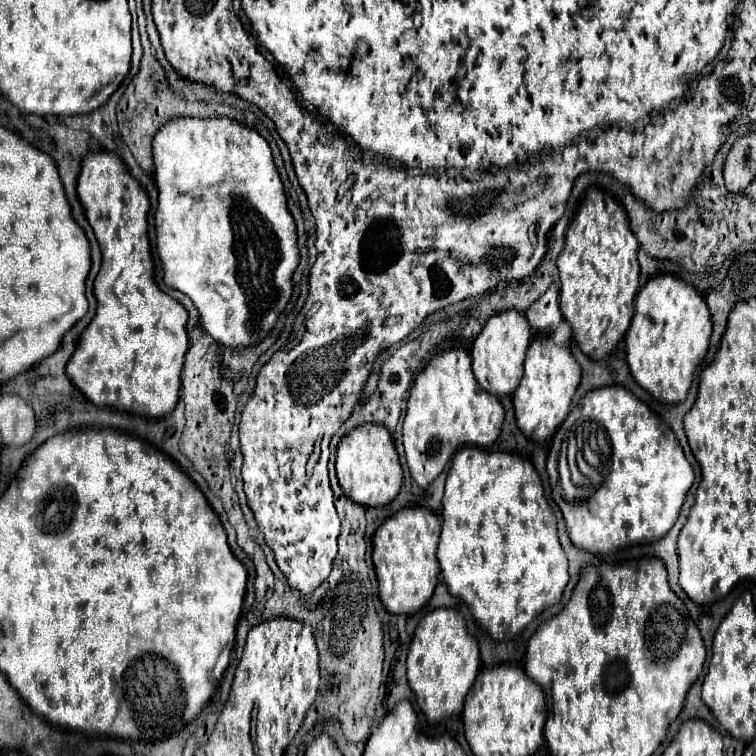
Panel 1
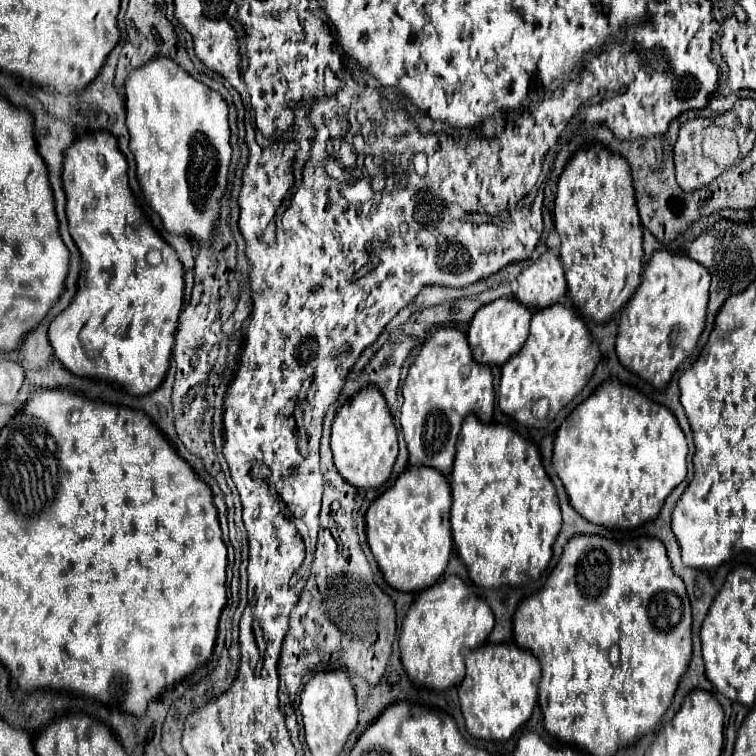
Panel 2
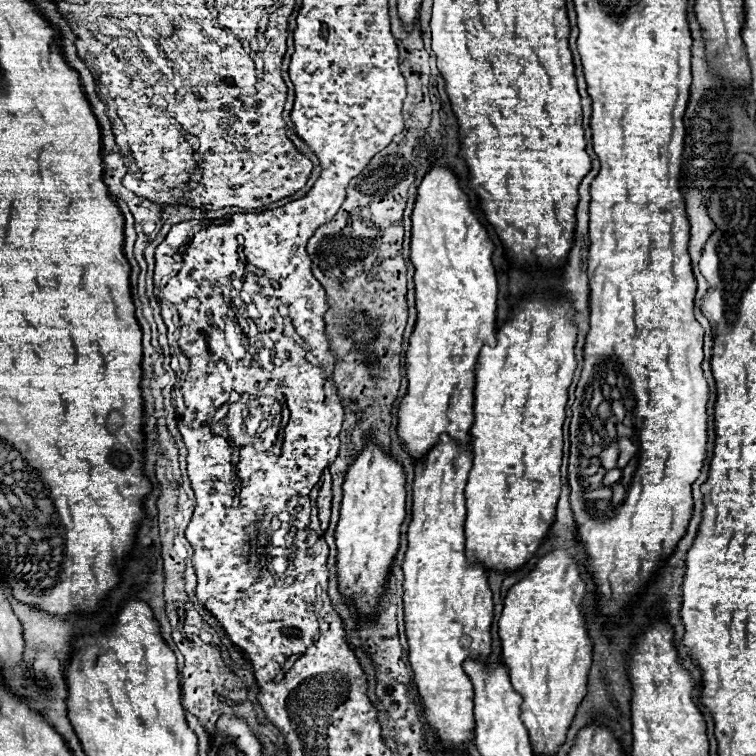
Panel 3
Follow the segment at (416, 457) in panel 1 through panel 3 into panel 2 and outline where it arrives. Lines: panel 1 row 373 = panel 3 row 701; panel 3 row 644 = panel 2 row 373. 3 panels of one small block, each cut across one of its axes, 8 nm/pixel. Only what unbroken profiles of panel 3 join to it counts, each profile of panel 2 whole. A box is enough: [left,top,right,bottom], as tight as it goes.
[400,328,494,474]

